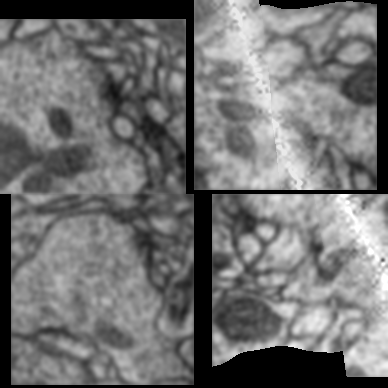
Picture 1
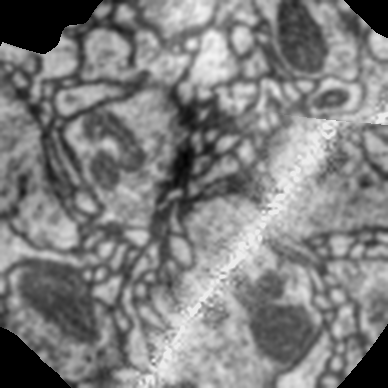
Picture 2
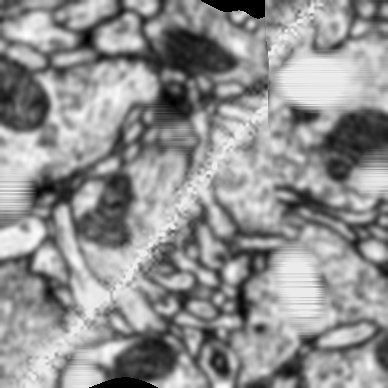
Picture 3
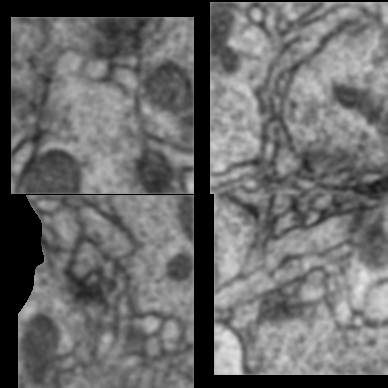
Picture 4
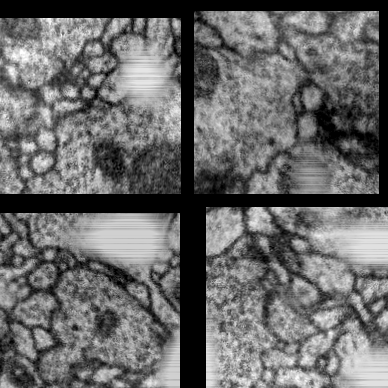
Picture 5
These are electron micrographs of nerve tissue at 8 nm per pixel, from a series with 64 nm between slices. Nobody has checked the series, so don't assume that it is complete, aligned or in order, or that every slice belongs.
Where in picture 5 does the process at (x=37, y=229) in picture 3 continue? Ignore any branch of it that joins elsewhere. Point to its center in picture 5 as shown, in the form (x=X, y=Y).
(x=214, y=234)

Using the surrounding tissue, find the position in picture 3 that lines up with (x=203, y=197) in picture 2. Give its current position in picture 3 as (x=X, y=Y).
(x=216, y=207)

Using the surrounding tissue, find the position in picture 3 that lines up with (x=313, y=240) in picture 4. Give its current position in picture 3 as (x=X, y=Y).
(x=138, y=312)

